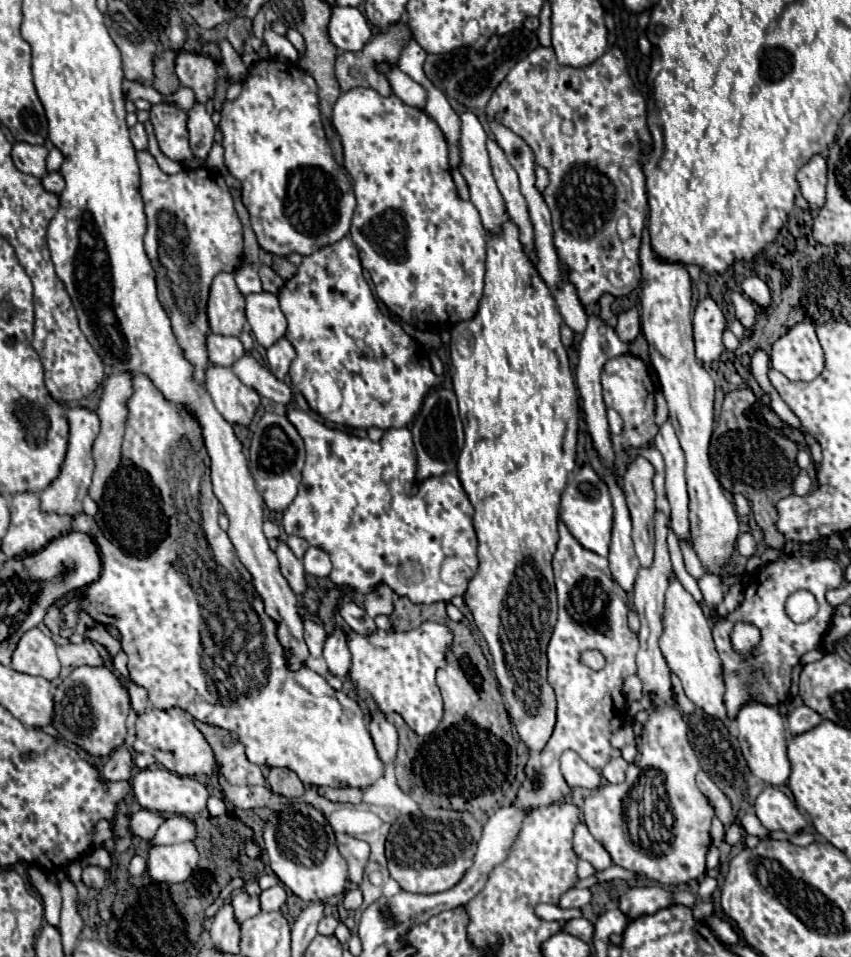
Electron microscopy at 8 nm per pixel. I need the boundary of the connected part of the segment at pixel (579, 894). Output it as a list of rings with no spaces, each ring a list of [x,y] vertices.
[[[569,889],[557,903],[561,909],[581,909],[591,901],[591,891],[589,889]]]

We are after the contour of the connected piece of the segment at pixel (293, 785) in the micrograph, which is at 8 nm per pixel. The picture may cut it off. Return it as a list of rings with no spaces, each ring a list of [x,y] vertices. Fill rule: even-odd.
[[[271,767],[267,781],[269,781],[273,793],[279,793],[285,797],[301,797],[305,791],[297,773],[287,767]]]

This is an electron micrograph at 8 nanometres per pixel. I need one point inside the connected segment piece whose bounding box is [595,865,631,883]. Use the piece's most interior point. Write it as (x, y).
(613, 872)

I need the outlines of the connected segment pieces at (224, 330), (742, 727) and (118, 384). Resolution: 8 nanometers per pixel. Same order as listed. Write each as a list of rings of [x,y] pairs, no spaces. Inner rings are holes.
[[[219,273],[209,289],[209,301],[207,301],[207,319],[213,333],[219,335],[239,335],[245,327],[245,297],[239,293],[235,279],[231,273]]]
[[[745,705],[739,711],[739,717],[735,719],[735,723],[737,723],[737,739],[749,771],[767,785],[773,785],[773,787],[787,785],[787,779],[791,775],[791,765],[787,759],[785,725],[779,711],[765,705]]]
[[[121,373],[121,375],[111,375],[105,385],[103,385],[103,397],[101,403],[97,407],[97,415],[101,419],[101,433],[97,435],[95,443],[93,443],[93,459],[95,459],[95,473],[93,473],[93,483],[89,487],[91,497],[99,499],[103,495],[105,483],[109,481],[111,473],[117,469],[119,461],[121,461],[121,441],[123,441],[123,425],[125,425],[125,417],[127,417],[127,407],[125,401],[127,397],[131,397],[133,387],[131,387],[131,375],[129,373]]]

